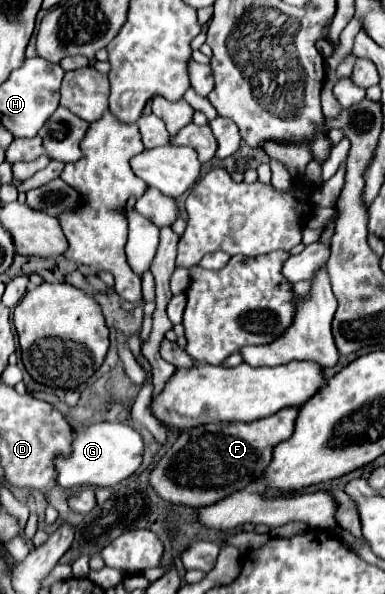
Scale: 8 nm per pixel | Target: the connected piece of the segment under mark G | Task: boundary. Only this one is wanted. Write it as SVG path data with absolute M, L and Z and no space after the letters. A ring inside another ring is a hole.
M94 423L88 427L76 427L72 431L72 453L56 455L56 485L62 489L72 487L114 487L122 479L130 477L142 463L144 443L136 429L124 423Z

